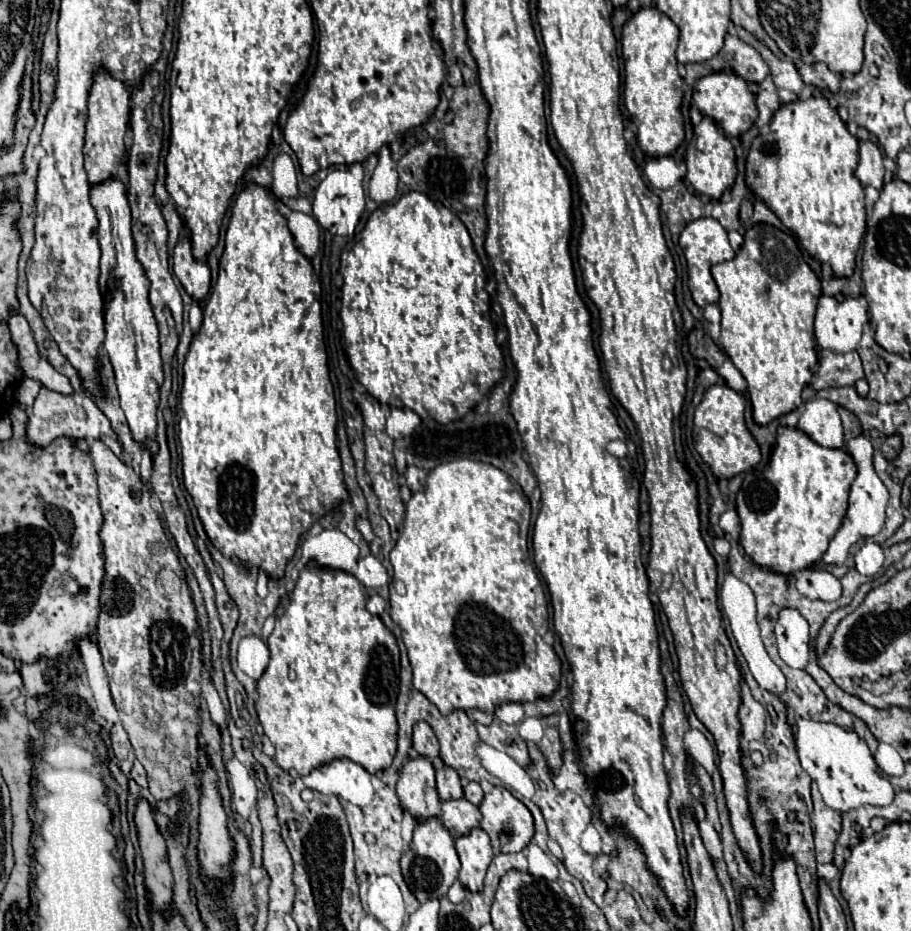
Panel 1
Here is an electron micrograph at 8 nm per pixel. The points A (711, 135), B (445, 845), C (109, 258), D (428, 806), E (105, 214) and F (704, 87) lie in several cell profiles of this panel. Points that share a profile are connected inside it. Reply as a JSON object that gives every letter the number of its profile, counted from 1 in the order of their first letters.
{"A":1,"B":2,"C":3,"D":4,"E":3,"F":5}

